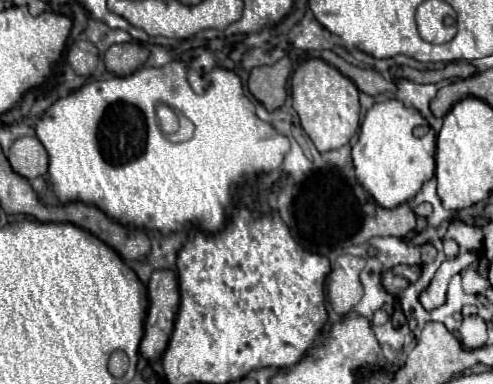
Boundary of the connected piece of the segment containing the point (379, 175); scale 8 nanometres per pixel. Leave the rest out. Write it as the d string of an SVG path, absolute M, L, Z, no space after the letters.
M398 99L374 103L360 125L358 141L352 147L352 161L358 181L382 207L398 207L410 201L424 181L434 177L436 163L436 133L430 127L424 137L416 137L414 129L428 125L422 113L414 107L406 107Z

